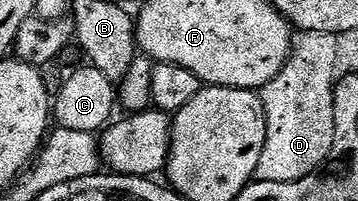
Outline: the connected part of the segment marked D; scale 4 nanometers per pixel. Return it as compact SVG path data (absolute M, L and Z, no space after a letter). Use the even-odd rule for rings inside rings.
M300 32L293 39L292 52L282 70L273 80L259 89L258 95L266 114L266 146L262 146L262 158L258 158L256 180L262 182L290 183L316 172L328 160L334 143L334 92L336 63L338 62L337 37L321 32Z

